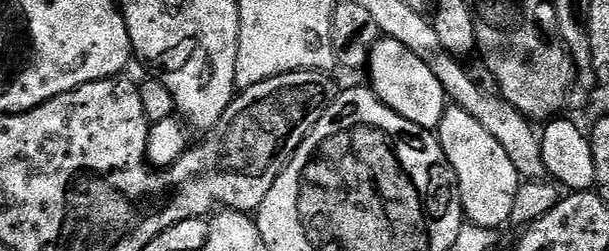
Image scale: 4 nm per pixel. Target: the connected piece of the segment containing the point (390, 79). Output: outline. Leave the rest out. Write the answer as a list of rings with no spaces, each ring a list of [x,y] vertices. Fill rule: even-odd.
[[[379,37],[368,55],[369,74],[369,85],[385,106],[404,116],[404,120],[412,120],[412,124],[420,128],[437,131],[445,114],[448,99],[440,80],[432,76],[432,68],[428,68],[428,64],[424,64],[424,60],[416,56],[416,52],[408,52],[408,48],[400,44],[400,40]]]

